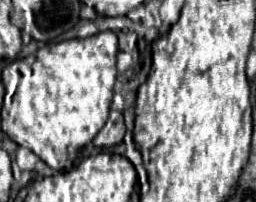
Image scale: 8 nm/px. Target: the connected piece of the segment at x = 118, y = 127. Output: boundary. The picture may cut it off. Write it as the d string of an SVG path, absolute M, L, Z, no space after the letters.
M110 111L110 117L108 117L108 123L100 129L100 133L94 137L94 145L96 147L114 147L122 141L124 137L124 119L122 119L122 113L120 111Z

